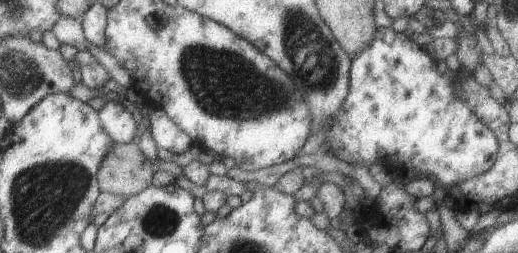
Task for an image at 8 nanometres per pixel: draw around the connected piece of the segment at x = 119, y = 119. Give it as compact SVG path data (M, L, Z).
M111 97L109 101L104 103L98 113L104 130L116 144L128 144L137 141L136 128L138 127L138 121L120 101Z

